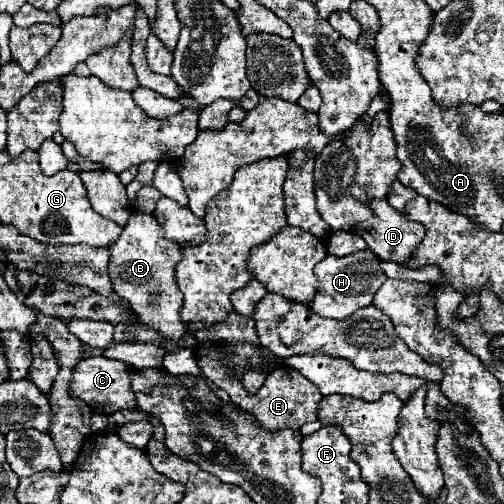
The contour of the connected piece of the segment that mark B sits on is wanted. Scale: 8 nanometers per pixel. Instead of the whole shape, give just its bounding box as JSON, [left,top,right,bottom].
[110,211,188,341]

